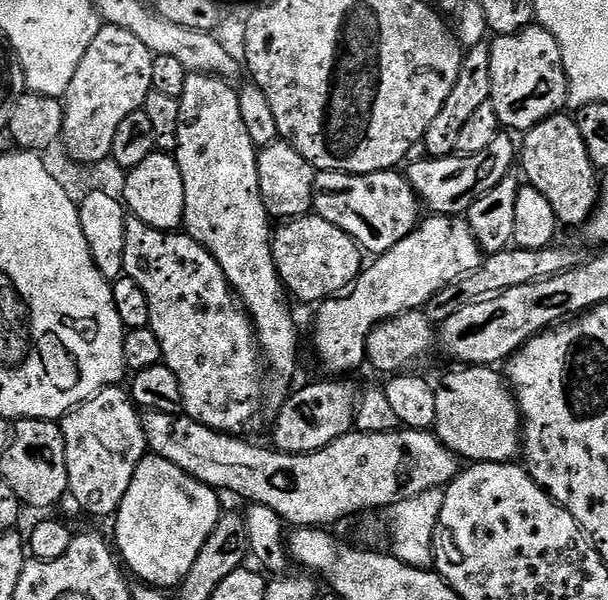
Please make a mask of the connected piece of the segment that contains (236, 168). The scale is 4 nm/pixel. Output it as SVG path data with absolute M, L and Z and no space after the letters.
M202 72L192 73L183 86L175 153L177 165L183 174L185 191L183 228L191 239L203 245L219 262L238 301L249 313L264 363L268 367L270 364L277 376L293 376L297 372L297 324L293 321L293 312L289 309L291 300L273 257L275 228L267 206L263 206L263 194L259 190L259 149L251 142L251 134L247 134L247 125L239 114L238 89L233 87L230 81L223 80L220 76L208 76Z

